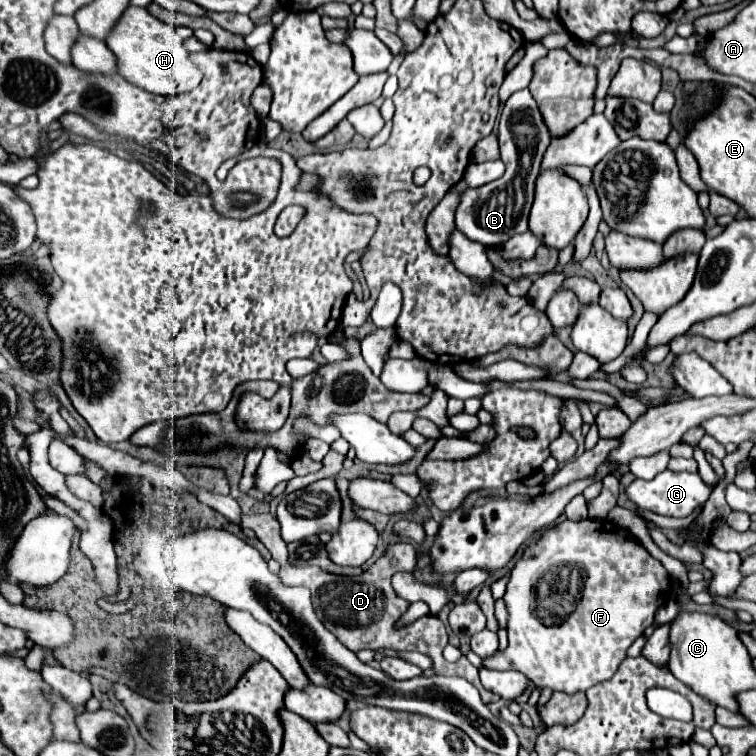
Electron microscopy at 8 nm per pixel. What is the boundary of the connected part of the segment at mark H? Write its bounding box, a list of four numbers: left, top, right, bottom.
[105,6,201,96]

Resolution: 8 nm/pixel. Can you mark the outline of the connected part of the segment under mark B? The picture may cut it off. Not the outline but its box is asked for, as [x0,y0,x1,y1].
[455,90,551,246]

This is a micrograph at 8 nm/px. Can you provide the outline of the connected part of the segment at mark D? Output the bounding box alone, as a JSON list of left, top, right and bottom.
[241,514,497,704]

